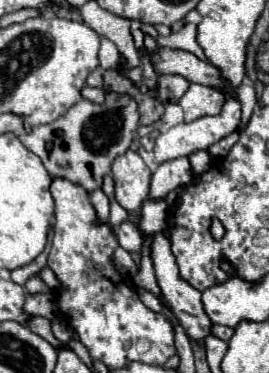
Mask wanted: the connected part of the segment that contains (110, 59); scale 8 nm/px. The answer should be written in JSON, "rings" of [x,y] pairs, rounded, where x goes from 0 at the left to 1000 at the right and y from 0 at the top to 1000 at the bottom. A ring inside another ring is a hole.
{"rings":[[[383,102],[383,107],[375,107],[375,134],[368,134],[368,166],[375,166],[368,177],[375,177],[383,188],[420,182],[420,177],[442,166],[442,155],[450,155],[450,145],[442,145],[435,123],[428,123],[413,107]]]}

